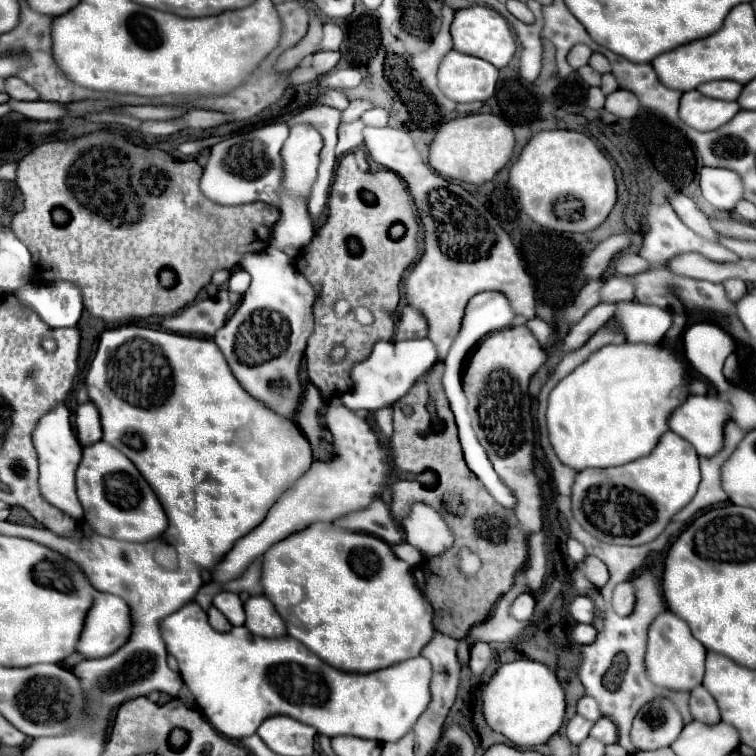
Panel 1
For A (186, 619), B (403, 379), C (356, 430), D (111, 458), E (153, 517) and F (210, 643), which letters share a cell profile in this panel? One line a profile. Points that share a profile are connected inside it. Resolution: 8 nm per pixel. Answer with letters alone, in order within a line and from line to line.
A F
B
C
D E

